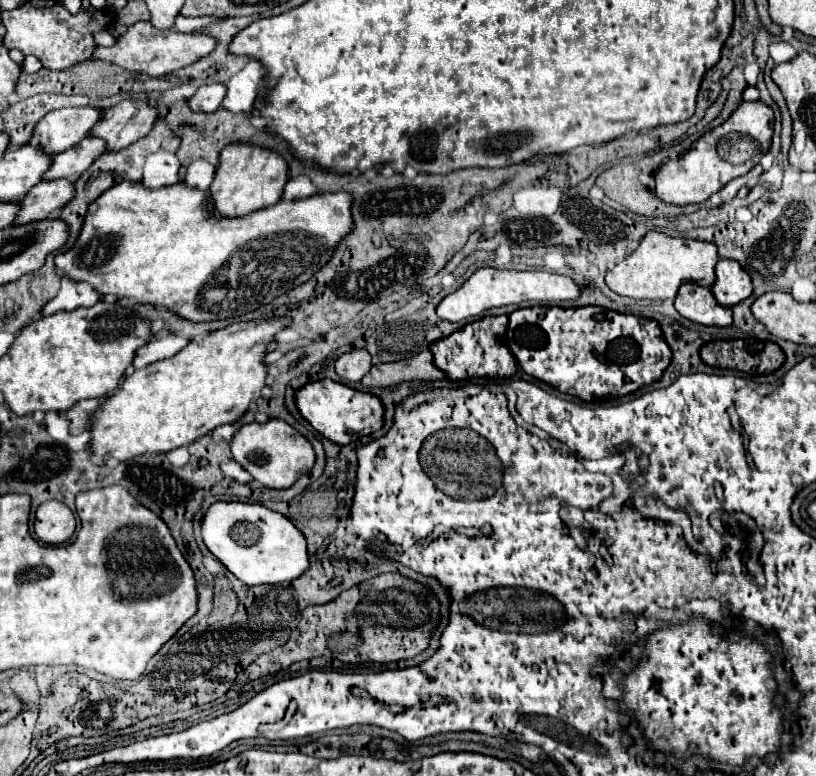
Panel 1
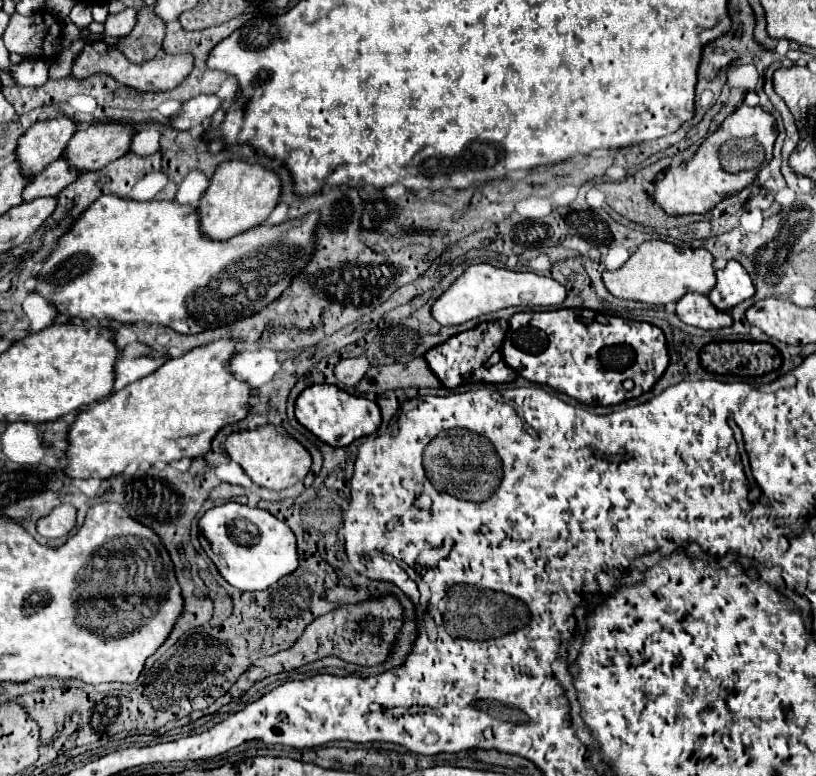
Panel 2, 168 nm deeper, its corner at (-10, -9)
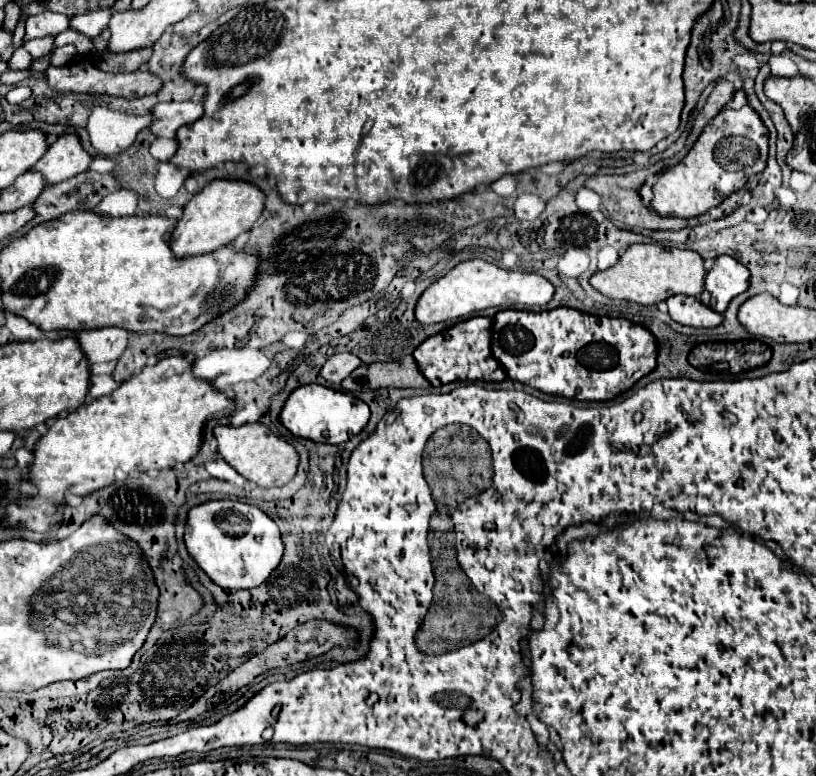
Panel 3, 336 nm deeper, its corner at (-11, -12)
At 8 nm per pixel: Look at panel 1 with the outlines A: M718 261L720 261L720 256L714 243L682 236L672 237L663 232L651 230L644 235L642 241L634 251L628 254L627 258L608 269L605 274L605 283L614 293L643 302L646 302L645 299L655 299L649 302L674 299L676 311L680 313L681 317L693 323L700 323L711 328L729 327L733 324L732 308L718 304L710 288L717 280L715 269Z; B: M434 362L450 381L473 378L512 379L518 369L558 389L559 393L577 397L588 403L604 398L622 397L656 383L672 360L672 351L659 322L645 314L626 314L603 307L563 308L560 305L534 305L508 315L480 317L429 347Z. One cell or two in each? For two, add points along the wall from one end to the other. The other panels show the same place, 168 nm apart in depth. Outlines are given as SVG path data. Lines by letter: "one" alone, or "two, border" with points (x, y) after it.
A: two, border (709, 288), (696, 282), (686, 281), (677, 289), (676, 296), (673, 298)
B: two, border (508, 316), (508, 324), (502, 339), (516, 359), (518, 368)

